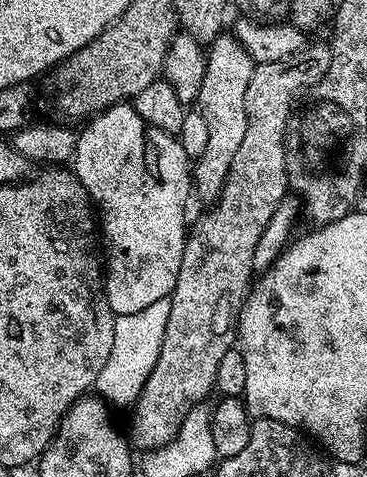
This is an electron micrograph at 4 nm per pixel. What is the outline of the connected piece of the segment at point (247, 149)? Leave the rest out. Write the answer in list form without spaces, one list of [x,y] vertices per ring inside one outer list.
[[[309,43],[293,54],[285,67],[289,69],[282,73],[277,73],[278,63],[263,63],[254,68],[251,83],[247,83],[247,132],[243,134],[243,143],[239,151],[235,151],[235,160],[231,162],[231,171],[219,204],[194,229],[192,226],[191,235],[185,238],[183,263],[179,263],[179,275],[171,294],[171,316],[167,318],[167,331],[163,331],[163,347],[159,347],[159,359],[151,375],[147,375],[143,391],[131,406],[133,422],[129,425],[128,436],[138,450],[156,450],[171,444],[184,427],[188,413],[198,408],[209,392],[214,392],[215,371],[219,368],[223,355],[227,355],[227,351],[234,348],[235,338],[238,336],[237,321],[241,317],[241,308],[245,305],[255,277],[252,271],[255,246],[267,228],[267,223],[271,223],[271,215],[275,215],[279,203],[286,200],[290,192],[289,180],[285,174],[285,127],[291,116],[289,100],[300,89],[312,90],[331,67],[332,58],[333,51],[328,44]]]

